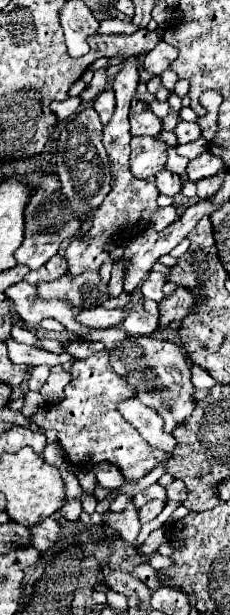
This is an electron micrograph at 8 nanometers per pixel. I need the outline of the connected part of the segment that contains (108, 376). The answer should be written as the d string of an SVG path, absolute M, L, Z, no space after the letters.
M107 351L95 353L87 359L77 359L69 373L73 375L73 379L65 387L65 399L57 405L43 405L29 419L43 429L57 431L57 439L71 463L97 465L101 461L107 461L117 465L127 479L137 481L169 457L169 453L149 447L149 443L141 439L139 431L117 413L117 403L133 397L135 389L127 387L125 379L109 367Z

